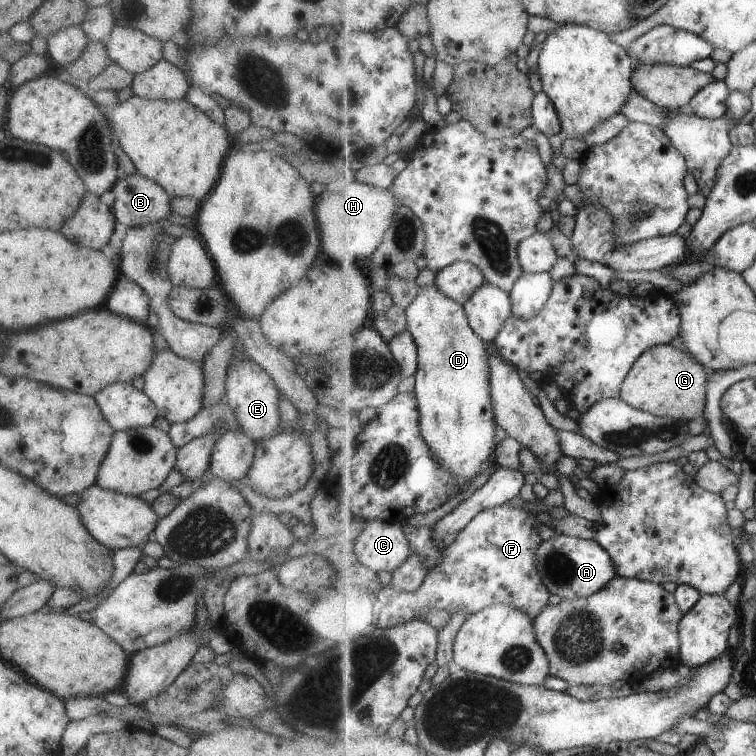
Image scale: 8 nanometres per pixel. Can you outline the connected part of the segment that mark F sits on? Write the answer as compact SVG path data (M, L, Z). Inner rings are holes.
M507 503L483 510L450 541L445 558L428 572L419 590L405 592L387 585L379 592L378 627L393 628L417 618L422 620L435 608L446 609L449 614L467 610L473 615L495 602L505 602L536 620L552 594L541 580L535 560L535 552L544 542L539 526L537 516Z

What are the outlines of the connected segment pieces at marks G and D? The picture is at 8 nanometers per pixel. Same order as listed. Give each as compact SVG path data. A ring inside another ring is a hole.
M669 343L653 346L633 364L632 372L622 385L622 400L655 416L695 420L704 414L708 400L709 377L705 369L691 354Z
M436 285L423 286L412 304L405 308L407 329L411 332L418 348L418 370L416 386L418 408L423 436L431 446L433 454L441 464L457 478L459 488L469 486L481 474L498 465L497 418L493 408L491 392L491 371L489 370L489 347L473 331L463 304L449 298Z

